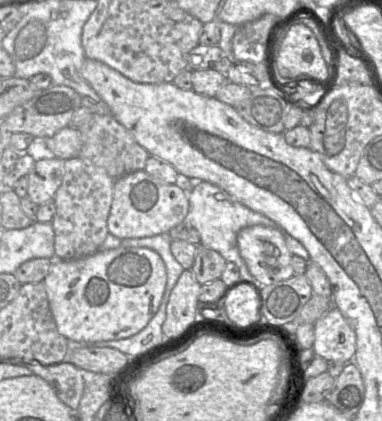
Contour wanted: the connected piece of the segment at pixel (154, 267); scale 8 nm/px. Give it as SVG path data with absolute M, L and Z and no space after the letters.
M120 247L76 260L53 260L43 283L61 335L76 342L111 341L129 338L149 323L164 295L167 272L156 251Z

